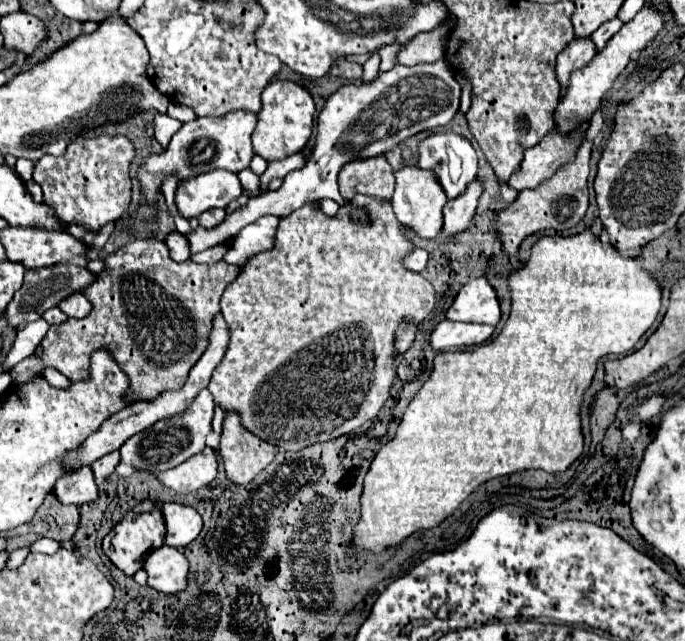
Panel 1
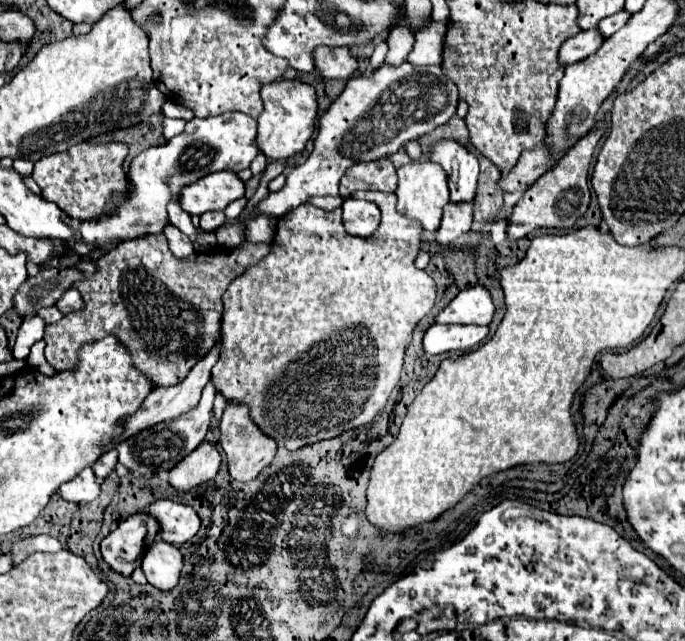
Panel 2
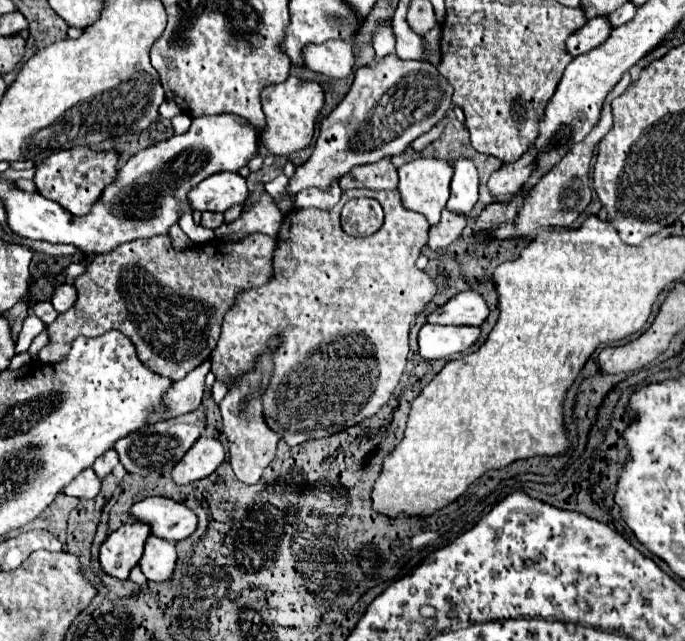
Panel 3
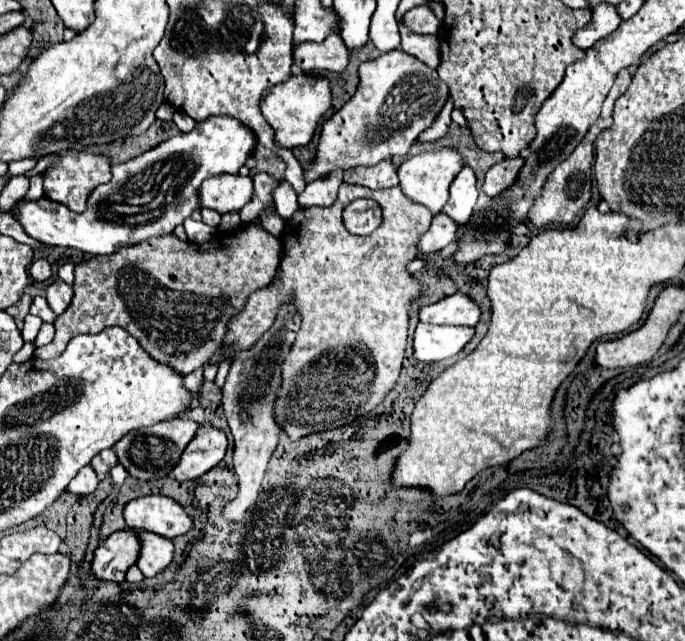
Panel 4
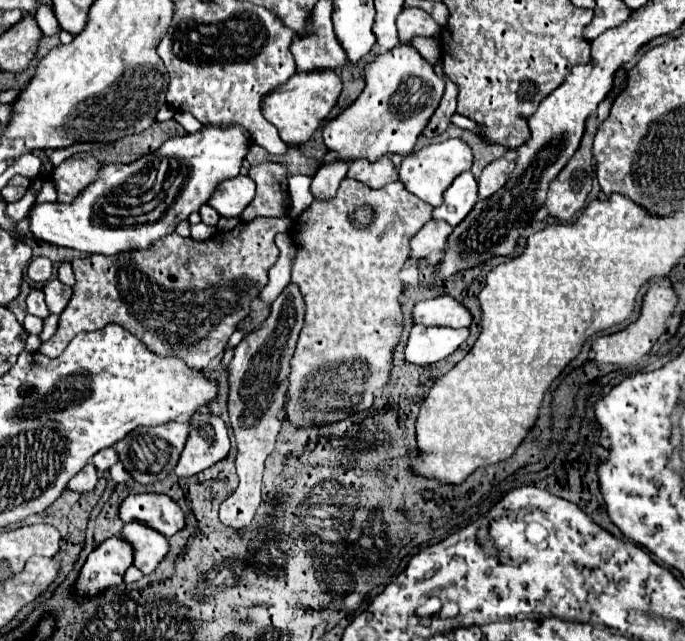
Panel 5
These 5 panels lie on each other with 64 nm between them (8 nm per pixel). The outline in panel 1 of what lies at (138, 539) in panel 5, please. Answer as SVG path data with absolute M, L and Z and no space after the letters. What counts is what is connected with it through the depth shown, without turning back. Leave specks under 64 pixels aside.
M166 544L148 556L144 570L148 572L148 586L164 594L182 592L188 584L190 566L186 556Z

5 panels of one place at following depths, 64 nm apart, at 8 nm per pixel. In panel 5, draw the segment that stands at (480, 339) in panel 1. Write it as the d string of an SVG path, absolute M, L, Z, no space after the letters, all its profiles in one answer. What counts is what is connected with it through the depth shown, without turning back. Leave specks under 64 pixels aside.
M416 324L410 332L406 346L406 362L412 364L434 364L454 354L460 344L468 338L468 328L442 328L442 326L420 326Z

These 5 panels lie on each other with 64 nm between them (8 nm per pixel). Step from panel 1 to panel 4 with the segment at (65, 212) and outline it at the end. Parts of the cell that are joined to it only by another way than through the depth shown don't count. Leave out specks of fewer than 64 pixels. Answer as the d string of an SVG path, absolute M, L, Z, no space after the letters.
M68 150L58 156L54 164L50 164L42 178L44 178L44 196L48 196L54 202L60 202L68 206L72 212L82 212L86 208L86 200L92 194L92 190L104 182L108 182L112 176L110 172L110 158L104 154L92 154L86 150Z

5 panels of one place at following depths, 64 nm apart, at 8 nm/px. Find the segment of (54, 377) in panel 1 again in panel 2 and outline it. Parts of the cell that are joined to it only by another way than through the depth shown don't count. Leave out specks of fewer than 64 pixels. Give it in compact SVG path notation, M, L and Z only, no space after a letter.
M42 340L36 342L36 346L32 346L32 352L28 356L28 362L30 362L30 366L38 368L44 376L56 376L56 370L44 358L44 342Z

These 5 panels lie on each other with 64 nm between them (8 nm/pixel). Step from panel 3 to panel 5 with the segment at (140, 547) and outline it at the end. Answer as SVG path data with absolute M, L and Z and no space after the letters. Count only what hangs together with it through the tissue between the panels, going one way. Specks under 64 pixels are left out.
M112 536L104 540L92 550L86 560L74 588L76 596L96 596L108 586L118 586L124 580L124 572L132 562L132 546L124 538Z

